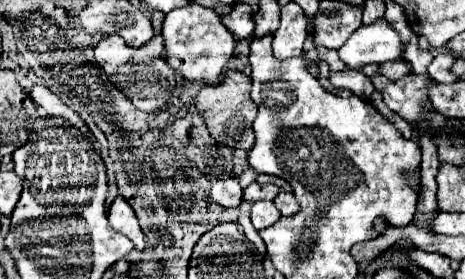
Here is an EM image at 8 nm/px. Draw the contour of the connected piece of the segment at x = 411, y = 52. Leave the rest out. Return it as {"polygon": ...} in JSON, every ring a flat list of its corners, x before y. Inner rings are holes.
{"polygon":[[416,35,412,37,412,41,410,41,410,45,408,45,406,55,408,55,408,57,406,57,406,59,408,59,408,63,412,65,412,71,414,71,416,75,422,75,422,77,430,79,430,75,428,75,426,67,430,65,430,61,432,61,434,57,432,57,432,53,430,53,430,51,422,51,422,49,418,49,418,37,416,37]]}

